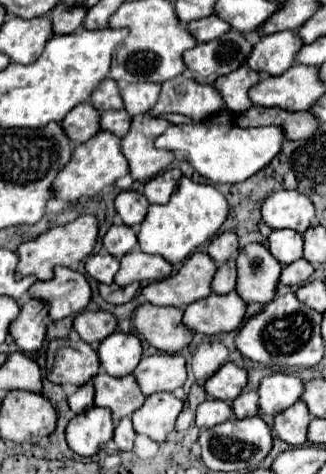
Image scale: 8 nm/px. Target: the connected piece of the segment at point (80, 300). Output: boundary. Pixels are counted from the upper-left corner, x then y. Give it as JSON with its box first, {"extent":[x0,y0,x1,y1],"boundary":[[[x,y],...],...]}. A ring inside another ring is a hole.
{"extent":[29,267,91,321],"boundary":[[[57,267],[53,279],[35,281],[29,295],[49,303],[49,319],[59,321],[87,307],[91,289],[87,279],[69,267]]]}

